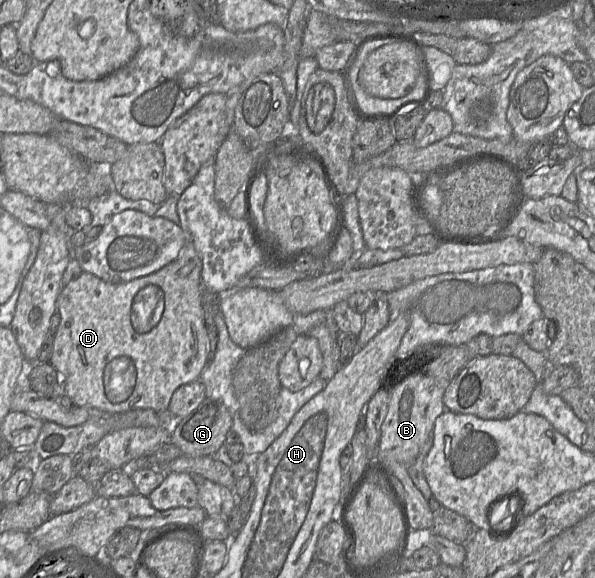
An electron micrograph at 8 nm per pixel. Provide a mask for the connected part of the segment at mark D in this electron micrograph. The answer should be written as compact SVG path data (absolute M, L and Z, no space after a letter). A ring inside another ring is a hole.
M188 239L175 260L147 276L123 283L110 283L84 271L78 278L62 287L56 303L56 312L60 314L61 320L54 337L53 352L49 363L63 378L64 394L72 400L75 406L87 407L94 412L108 414L118 414L134 409L168 411L173 393L180 386L200 378L209 363L209 336L201 303L201 272L202 260L192 241Z

